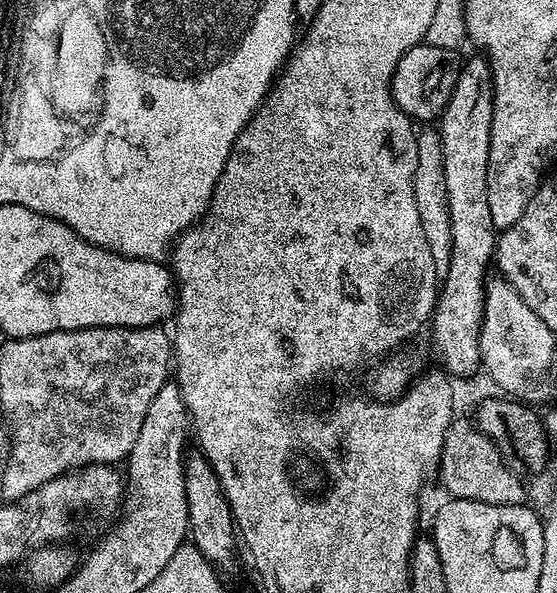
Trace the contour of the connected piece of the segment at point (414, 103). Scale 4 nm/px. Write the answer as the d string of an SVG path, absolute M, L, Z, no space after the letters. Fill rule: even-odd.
M421 43L410 47L410 51L398 61L392 76L392 97L397 107L417 122L435 122L450 103L462 64L462 57L452 49L455 48L444 43Z

